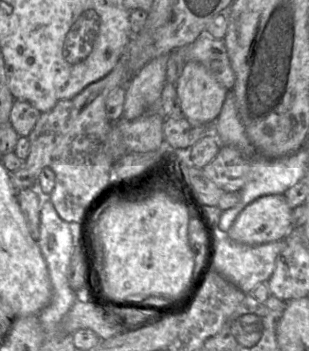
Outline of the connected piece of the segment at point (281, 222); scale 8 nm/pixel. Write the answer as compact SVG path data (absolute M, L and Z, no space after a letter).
M272 194L262 196L251 202L241 211L241 213L236 217L236 219L234 220L234 222L232 223L231 227L229 228L226 234L219 234L219 235L226 235L234 242L247 245L261 245L269 242L284 240L287 233L291 229L291 216L292 216L292 209L288 206L286 202L285 194L284 195Z

